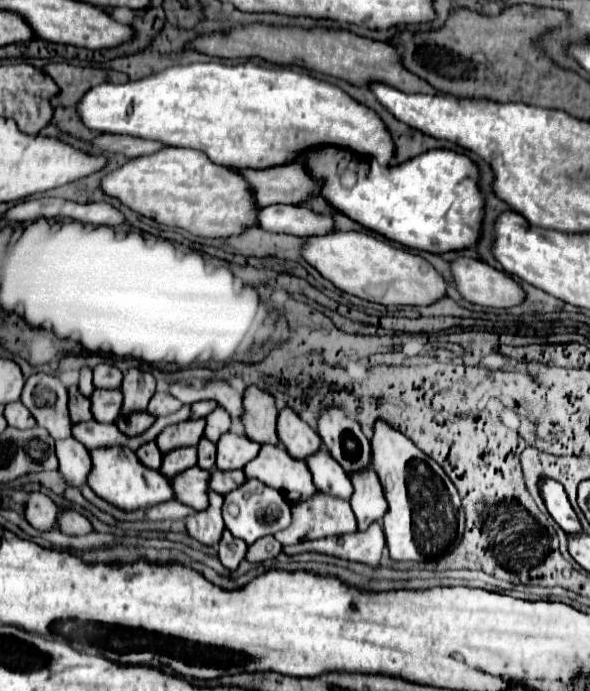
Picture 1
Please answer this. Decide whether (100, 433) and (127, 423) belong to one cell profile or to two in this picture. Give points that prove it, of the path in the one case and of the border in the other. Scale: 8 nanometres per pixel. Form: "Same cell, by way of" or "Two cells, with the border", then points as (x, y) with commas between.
Two cells, with the border (116, 423), (119, 430), (123, 431), (123, 434), (136, 436), (148, 430), (153, 425), (153, 422), (155, 422), (156, 417)

